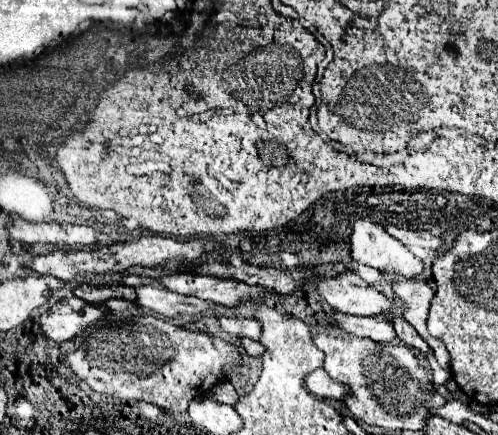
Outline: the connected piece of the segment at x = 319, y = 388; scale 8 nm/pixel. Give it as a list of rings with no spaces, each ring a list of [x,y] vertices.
[[[316,369],[314,373],[310,373],[304,379],[304,383],[310,393],[314,393],[316,397],[322,397],[322,399],[344,401],[344,397],[348,397],[348,393],[350,393],[344,383],[332,381],[332,377],[328,377],[328,373],[324,369]]]

